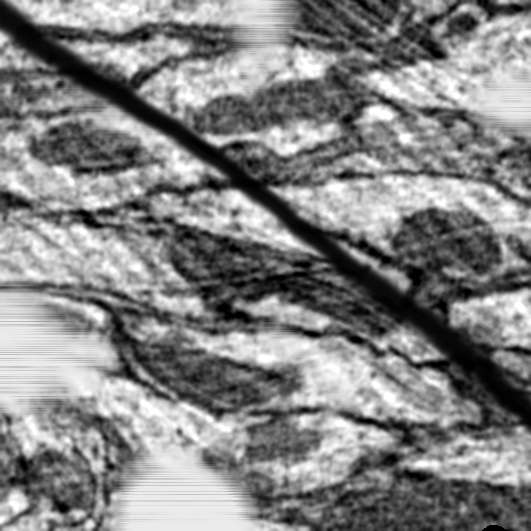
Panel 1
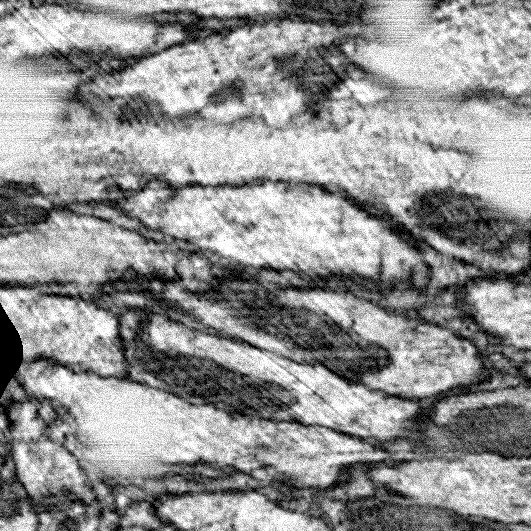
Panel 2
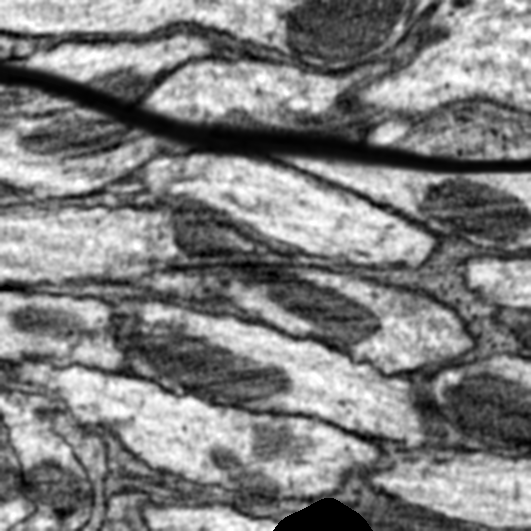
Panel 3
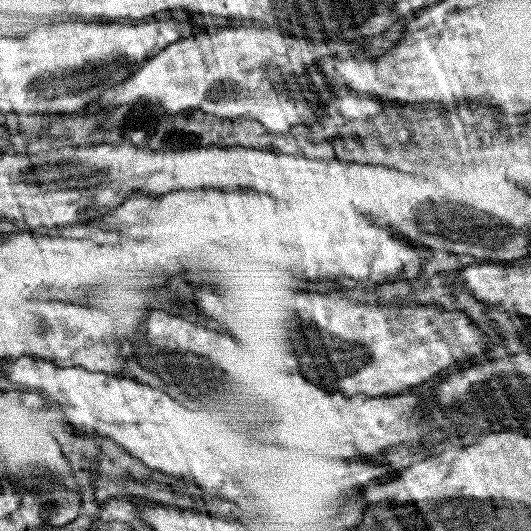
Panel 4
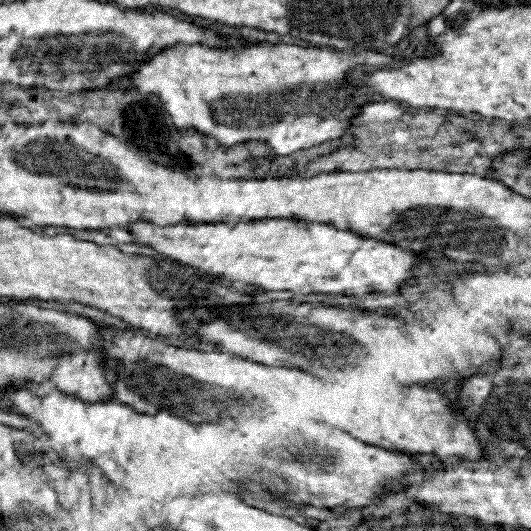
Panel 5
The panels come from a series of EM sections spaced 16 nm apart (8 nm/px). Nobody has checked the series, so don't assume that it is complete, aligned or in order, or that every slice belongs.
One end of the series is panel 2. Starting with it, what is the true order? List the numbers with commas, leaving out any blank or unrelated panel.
2, 4, 3, 1, 5

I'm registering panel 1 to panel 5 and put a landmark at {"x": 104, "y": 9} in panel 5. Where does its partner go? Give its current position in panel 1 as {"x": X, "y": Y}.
{"x": 92, "y": 44}

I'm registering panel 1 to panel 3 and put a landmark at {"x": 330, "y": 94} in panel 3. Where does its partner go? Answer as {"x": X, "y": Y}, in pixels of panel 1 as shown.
{"x": 318, "y": 65}

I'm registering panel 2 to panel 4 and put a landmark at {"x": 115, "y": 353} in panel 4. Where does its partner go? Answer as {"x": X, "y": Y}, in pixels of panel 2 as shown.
{"x": 123, "y": 357}

